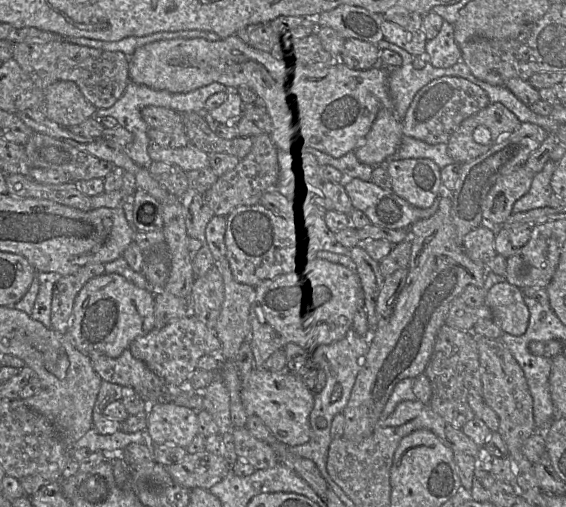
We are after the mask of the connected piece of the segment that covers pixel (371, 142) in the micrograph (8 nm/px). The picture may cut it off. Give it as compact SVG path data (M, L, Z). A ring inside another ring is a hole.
M382 108L363 143L354 150L355 156L359 162L373 167L385 164L397 151L402 137L402 122L397 119L395 110Z

